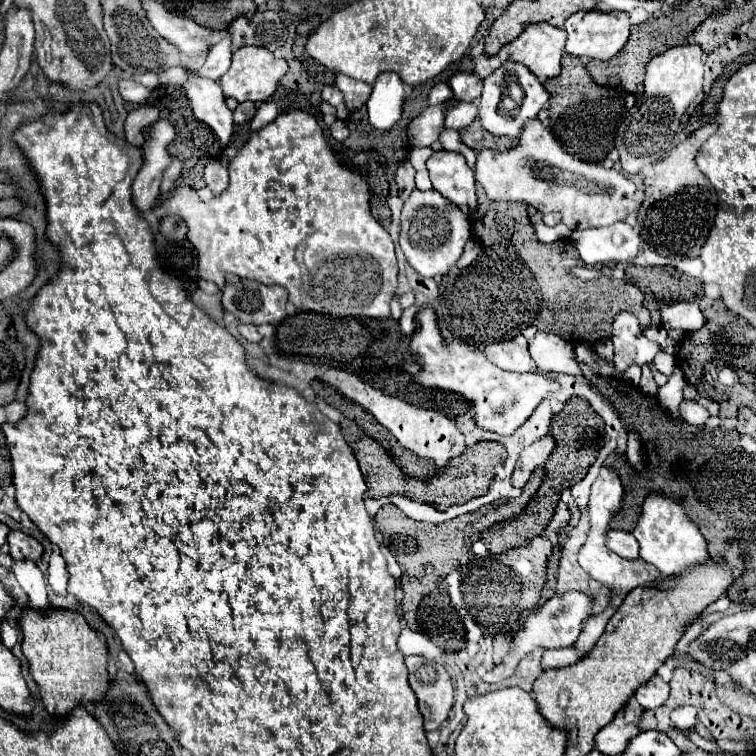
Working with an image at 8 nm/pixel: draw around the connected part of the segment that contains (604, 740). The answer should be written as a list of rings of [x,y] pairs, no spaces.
[[[620,711],[616,715],[616,719],[610,725],[606,725],[604,729],[600,729],[600,733],[596,735],[596,747],[604,755],[620,755],[620,753],[624,753],[630,739],[638,735],[638,727],[624,723],[622,713],[624,711]]]

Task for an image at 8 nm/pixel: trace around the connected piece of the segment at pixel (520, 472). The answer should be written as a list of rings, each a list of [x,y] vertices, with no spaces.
[[[544,435],[538,441],[534,441],[530,447],[526,447],[520,453],[520,457],[518,457],[518,463],[516,463],[516,469],[514,469],[514,477],[512,477],[512,485],[522,489],[526,485],[526,481],[530,479],[534,467],[544,463],[548,459],[548,455],[552,453],[552,449],[554,449],[552,435]]]

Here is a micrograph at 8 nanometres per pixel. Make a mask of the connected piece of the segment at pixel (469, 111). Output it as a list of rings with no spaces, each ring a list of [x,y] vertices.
[[[454,101],[444,111],[444,125],[452,127],[452,129],[464,129],[476,119],[476,115],[478,115],[476,103]]]

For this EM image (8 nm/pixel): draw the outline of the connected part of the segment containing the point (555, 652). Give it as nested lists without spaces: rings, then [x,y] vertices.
[[[574,647],[566,649],[546,649],[542,655],[542,669],[552,669],[552,667],[566,667],[582,659],[582,655],[576,655]]]

